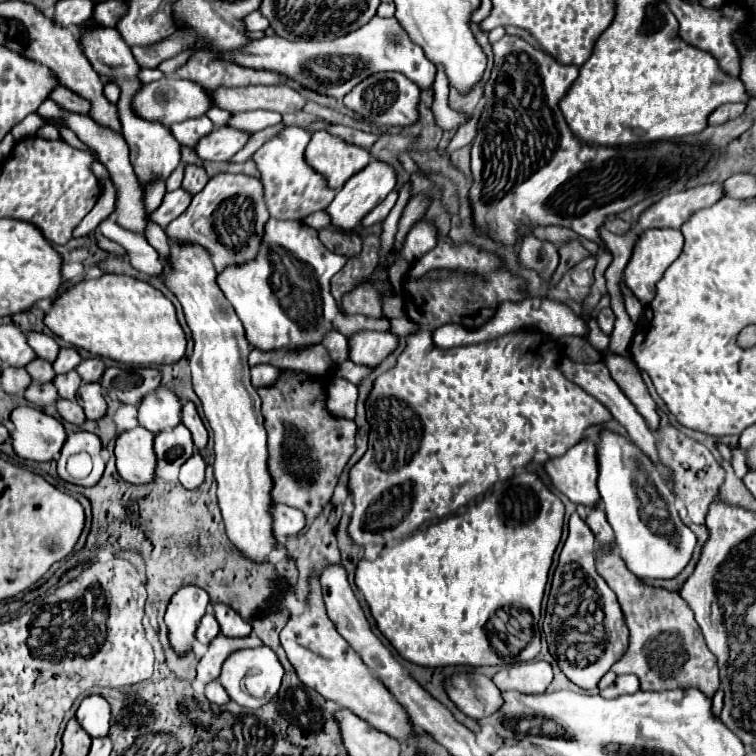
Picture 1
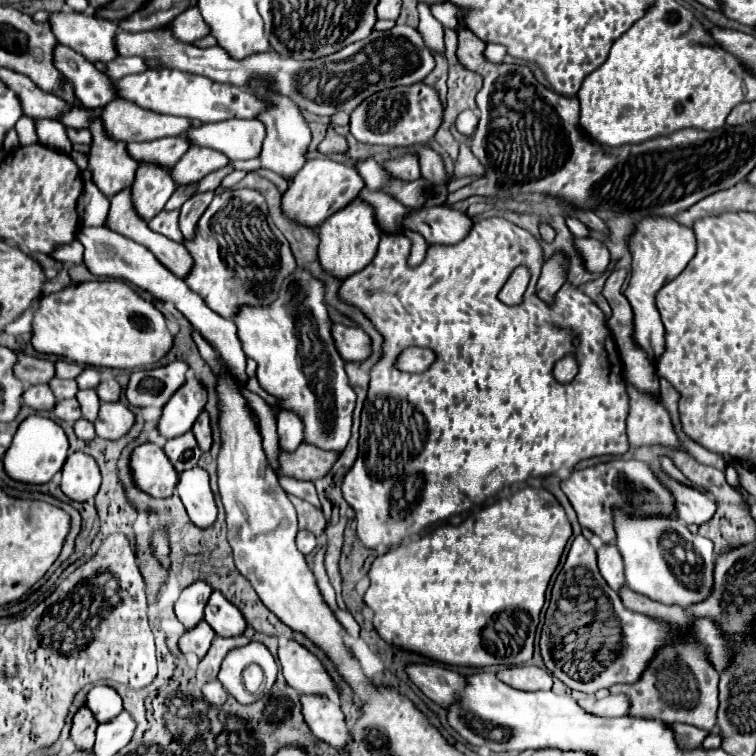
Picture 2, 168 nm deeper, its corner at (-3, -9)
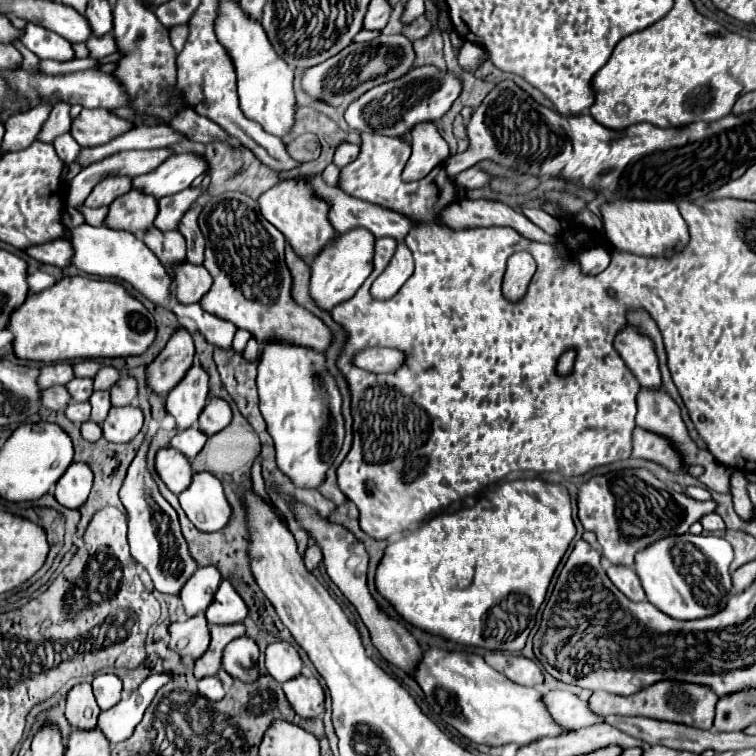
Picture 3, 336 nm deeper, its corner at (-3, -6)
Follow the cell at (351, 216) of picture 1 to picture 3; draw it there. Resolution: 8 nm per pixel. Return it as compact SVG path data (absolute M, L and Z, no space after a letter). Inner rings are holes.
M350 229L348 233L340 233L328 243L322 253L318 253L312 261L312 277L310 277L310 297L326 311L330 311L336 303L350 299L358 287L372 273L372 257L374 257L376 237L368 233L368 229Z

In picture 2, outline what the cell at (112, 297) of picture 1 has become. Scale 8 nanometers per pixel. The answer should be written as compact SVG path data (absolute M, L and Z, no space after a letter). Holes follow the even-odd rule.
M96 280L80 282L60 292L42 296L32 320L32 346L40 354L52 354L70 362L86 366L106 366L106 368L148 368L158 362L172 348L172 334L166 328L166 318L154 308L152 302L140 298L122 280Z

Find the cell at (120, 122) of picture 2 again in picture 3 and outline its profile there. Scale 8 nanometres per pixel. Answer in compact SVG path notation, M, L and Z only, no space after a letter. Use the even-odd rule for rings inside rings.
M84 109L76 119L72 119L72 137L80 147L96 147L120 137L128 129L134 129L134 121L124 119L106 109Z

